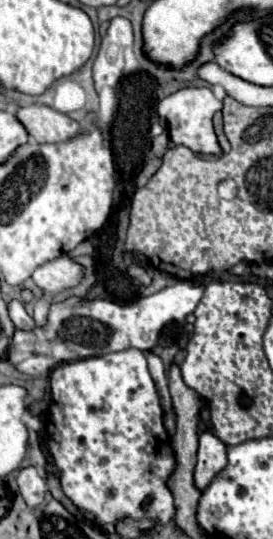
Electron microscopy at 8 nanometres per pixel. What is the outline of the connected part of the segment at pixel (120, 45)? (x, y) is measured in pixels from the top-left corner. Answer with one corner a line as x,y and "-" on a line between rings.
113,18
111,26
101,40
99,54
93,62
93,80
95,80
95,90
101,90
105,86
113,88
121,74
123,74
123,50
127,44
133,42
133,32
131,32
131,22
125,18

